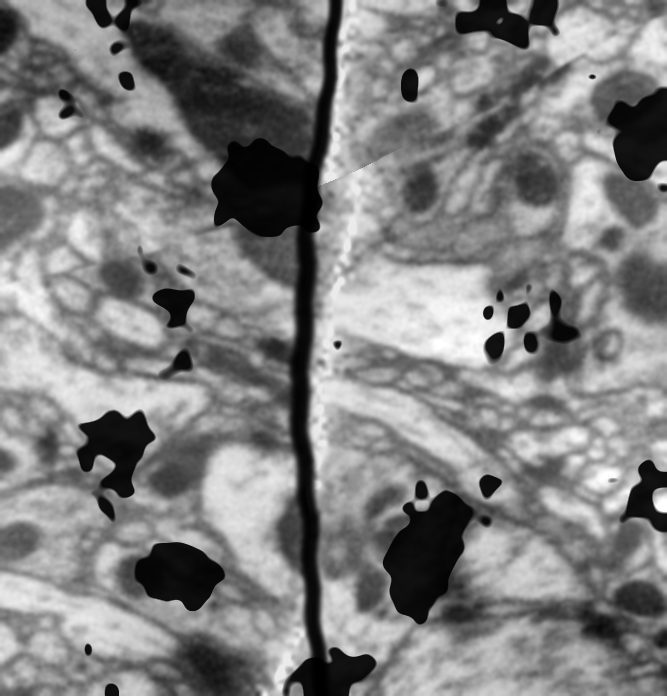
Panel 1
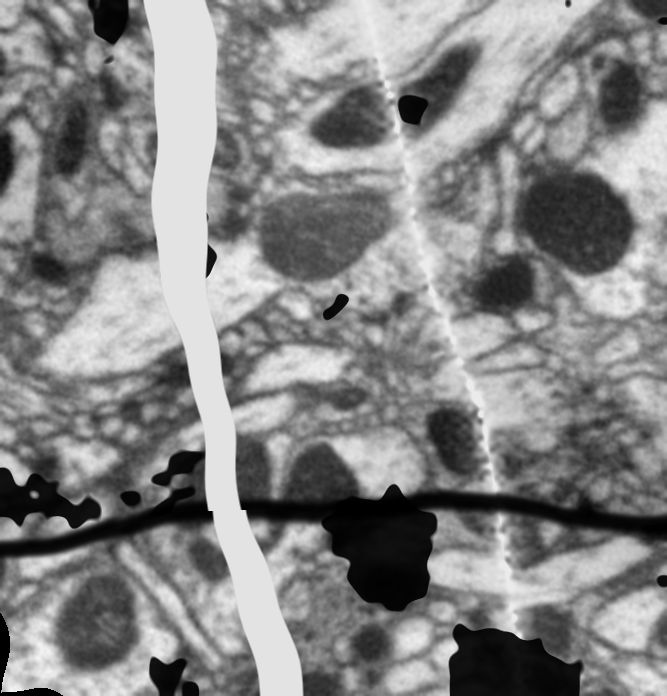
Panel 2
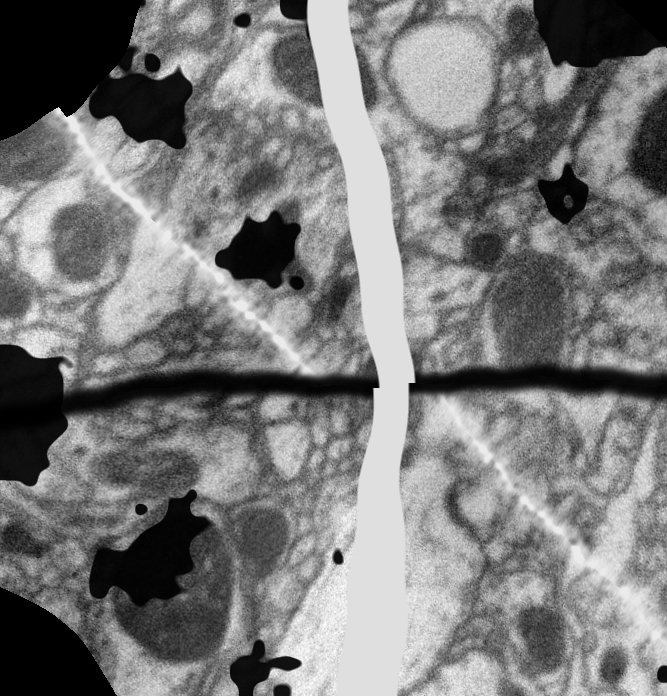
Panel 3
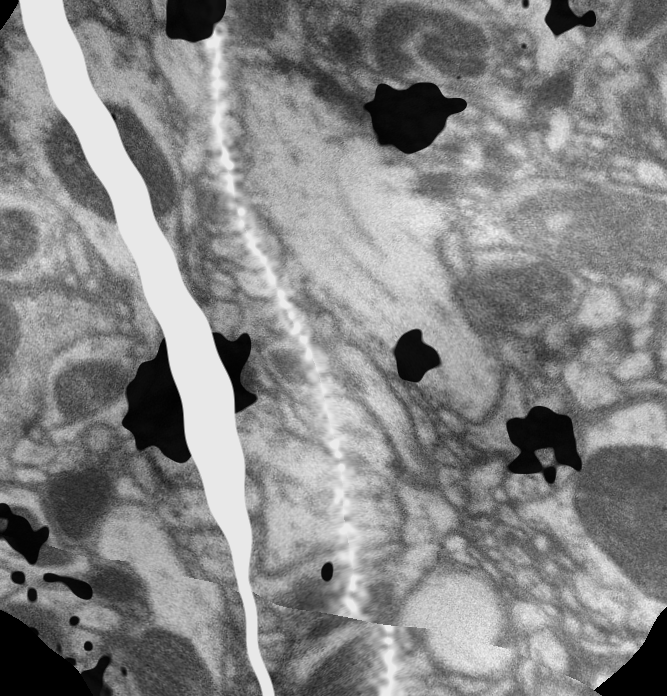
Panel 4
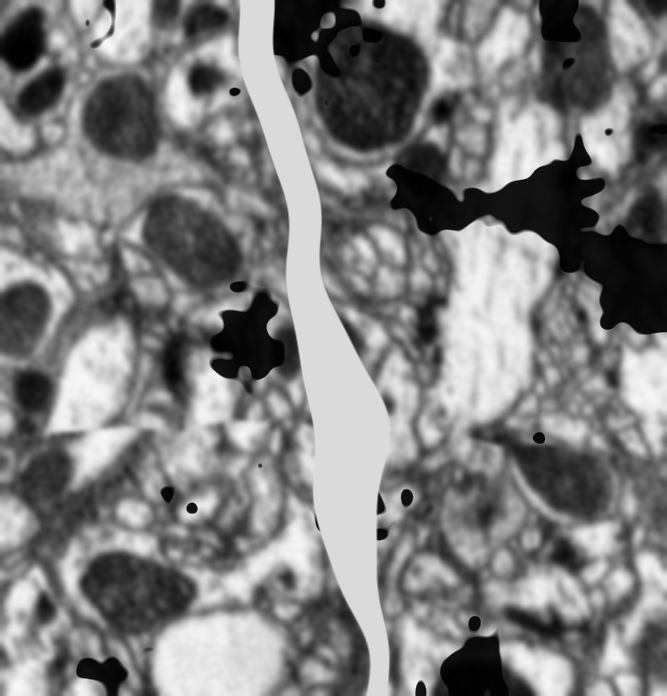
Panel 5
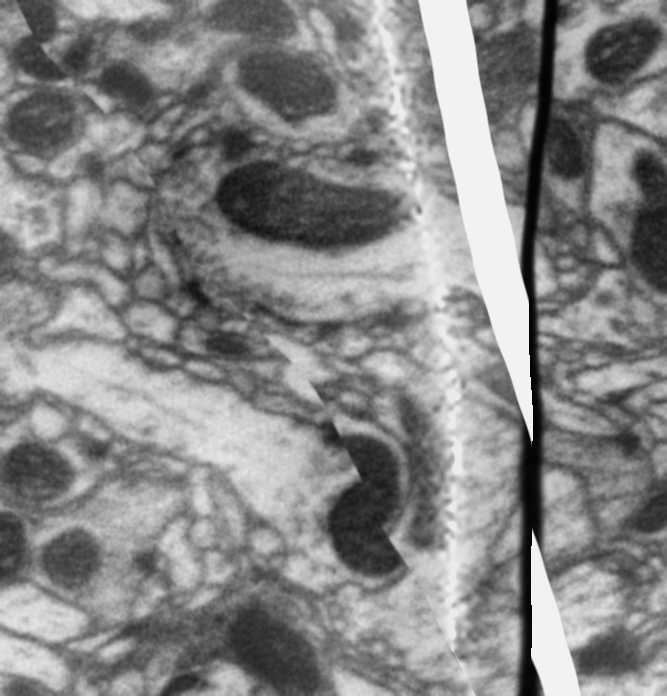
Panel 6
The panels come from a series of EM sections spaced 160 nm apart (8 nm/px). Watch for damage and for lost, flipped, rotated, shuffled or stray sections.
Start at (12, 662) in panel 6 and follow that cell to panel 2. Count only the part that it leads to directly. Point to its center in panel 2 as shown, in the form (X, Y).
(626, 622)

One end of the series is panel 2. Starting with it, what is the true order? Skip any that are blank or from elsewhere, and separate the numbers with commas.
2, 1, 6, 4, 5, 3

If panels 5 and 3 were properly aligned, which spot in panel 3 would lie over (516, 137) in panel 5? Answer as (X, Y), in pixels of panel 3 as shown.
(319, 637)

